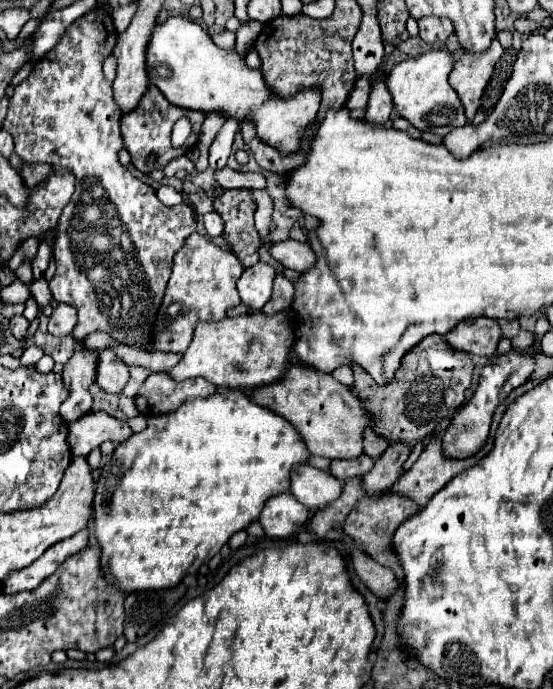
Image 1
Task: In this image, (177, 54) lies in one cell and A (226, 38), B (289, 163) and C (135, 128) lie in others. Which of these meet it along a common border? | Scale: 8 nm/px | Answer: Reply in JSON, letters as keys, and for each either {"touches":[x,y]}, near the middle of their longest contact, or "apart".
{"A":{"touches":[217,43]},"B":{"touches":[271,144]},"C":{"touches":[175,104]}}

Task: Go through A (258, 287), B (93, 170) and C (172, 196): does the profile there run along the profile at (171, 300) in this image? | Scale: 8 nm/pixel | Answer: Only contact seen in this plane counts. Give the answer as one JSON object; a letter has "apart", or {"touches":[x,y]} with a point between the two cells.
{"A":{"touches":[237,287]},"B":{"touches":[165,289]},"C":"apart"}

